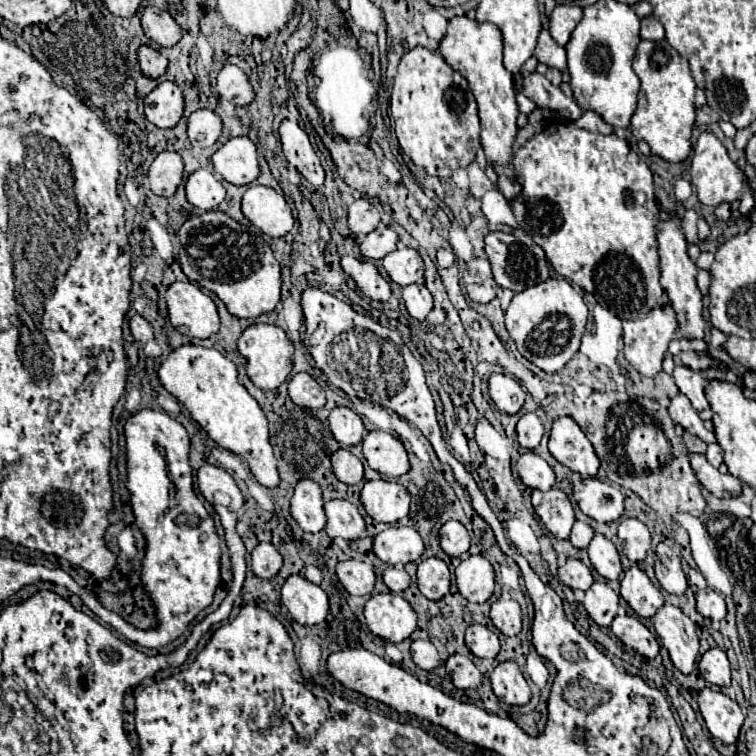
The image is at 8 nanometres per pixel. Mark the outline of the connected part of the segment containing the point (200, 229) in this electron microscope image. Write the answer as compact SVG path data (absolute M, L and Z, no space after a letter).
M210 210L186 220L178 230L178 238L188 254L180 256L182 272L202 288L216 292L230 314L238 318L256 318L276 308L282 286L280 264L256 226L240 224L224 212Z

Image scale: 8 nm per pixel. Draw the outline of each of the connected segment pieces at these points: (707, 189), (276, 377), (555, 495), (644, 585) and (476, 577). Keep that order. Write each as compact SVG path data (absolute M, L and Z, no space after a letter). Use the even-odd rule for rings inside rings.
M702 132L698 136L694 156L692 156L692 166L690 166L690 176L692 176L690 182L698 190L698 200L712 208L716 208L722 202L732 204L734 200L740 200L742 190L744 190L744 182L742 182L742 174L740 174L738 166L730 160L726 148L712 132Z
M252 324L252 326L248 326L238 340L238 350L246 358L248 378L262 390L278 388L282 382L286 382L286 378L292 372L294 344L288 340L286 332L282 328L278 328L276 324Z
M552 488L548 492L532 490L532 506L534 506L538 518L542 520L542 524L556 538L566 540L570 536L576 516L574 516L574 508L572 508L568 496L562 490L558 490L558 488Z
M632 564L624 572L624 578L620 584L622 584L620 596L642 618L652 618L656 610L664 604L664 594L650 582L646 572L640 570L636 564Z
M468 556L456 568L460 594L470 602L486 602L494 592L494 568L484 556Z

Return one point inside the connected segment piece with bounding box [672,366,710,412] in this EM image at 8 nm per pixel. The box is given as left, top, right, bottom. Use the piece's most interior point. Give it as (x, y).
(691, 383)

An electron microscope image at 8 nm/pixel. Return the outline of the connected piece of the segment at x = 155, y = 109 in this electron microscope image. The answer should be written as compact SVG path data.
M160 82L148 96L144 104L146 118L158 128L172 128L178 124L184 112L182 90L176 82Z

